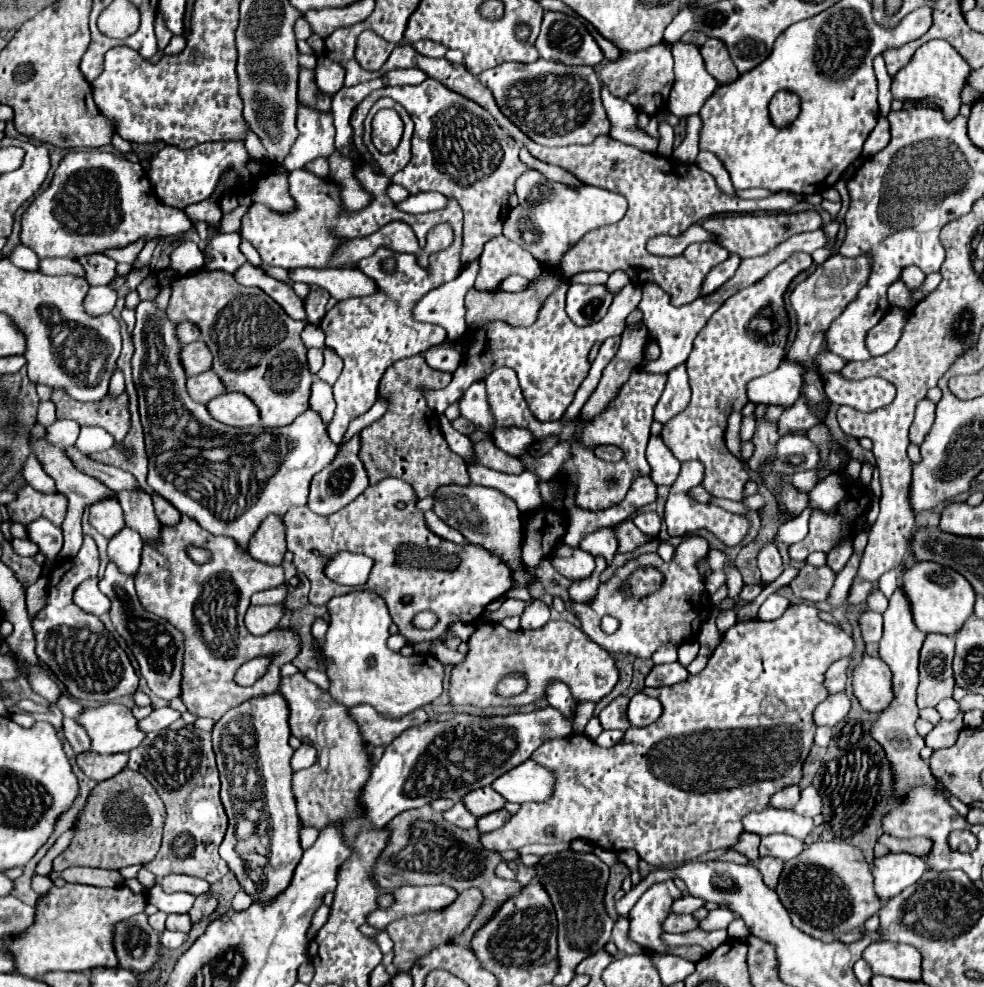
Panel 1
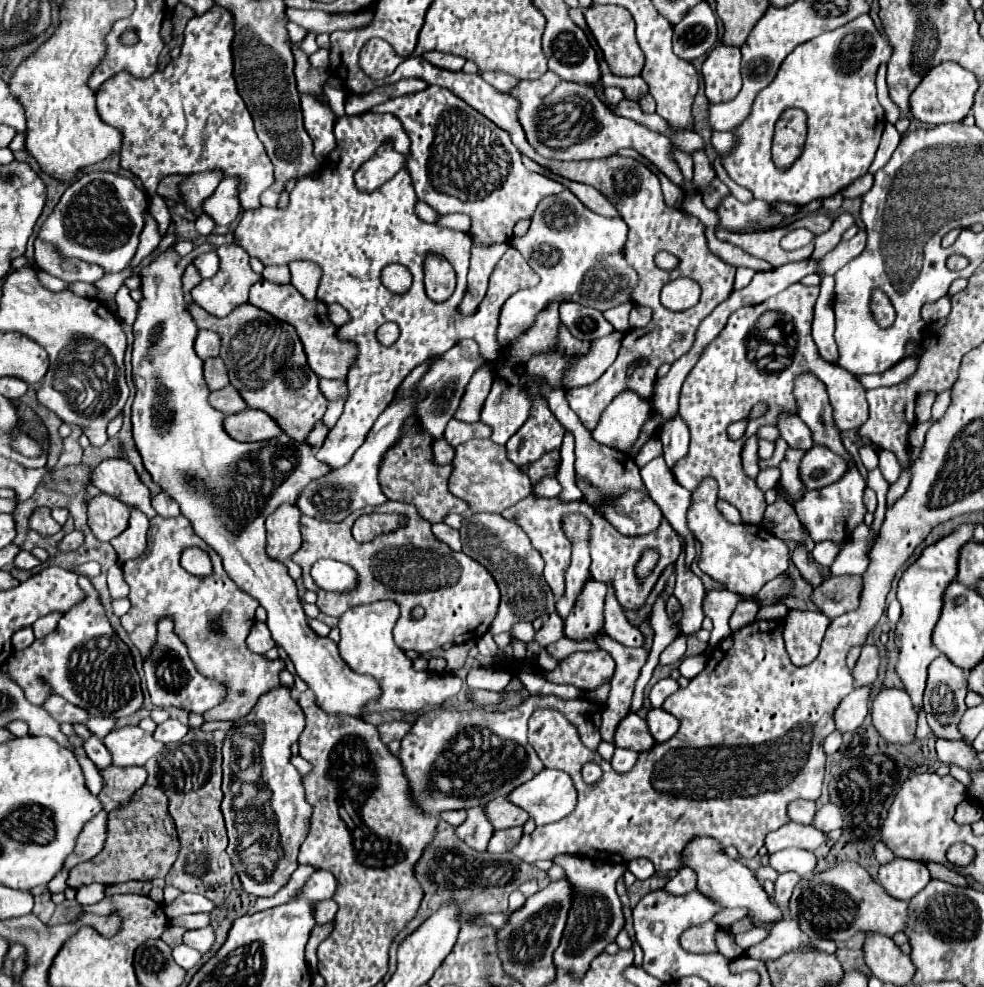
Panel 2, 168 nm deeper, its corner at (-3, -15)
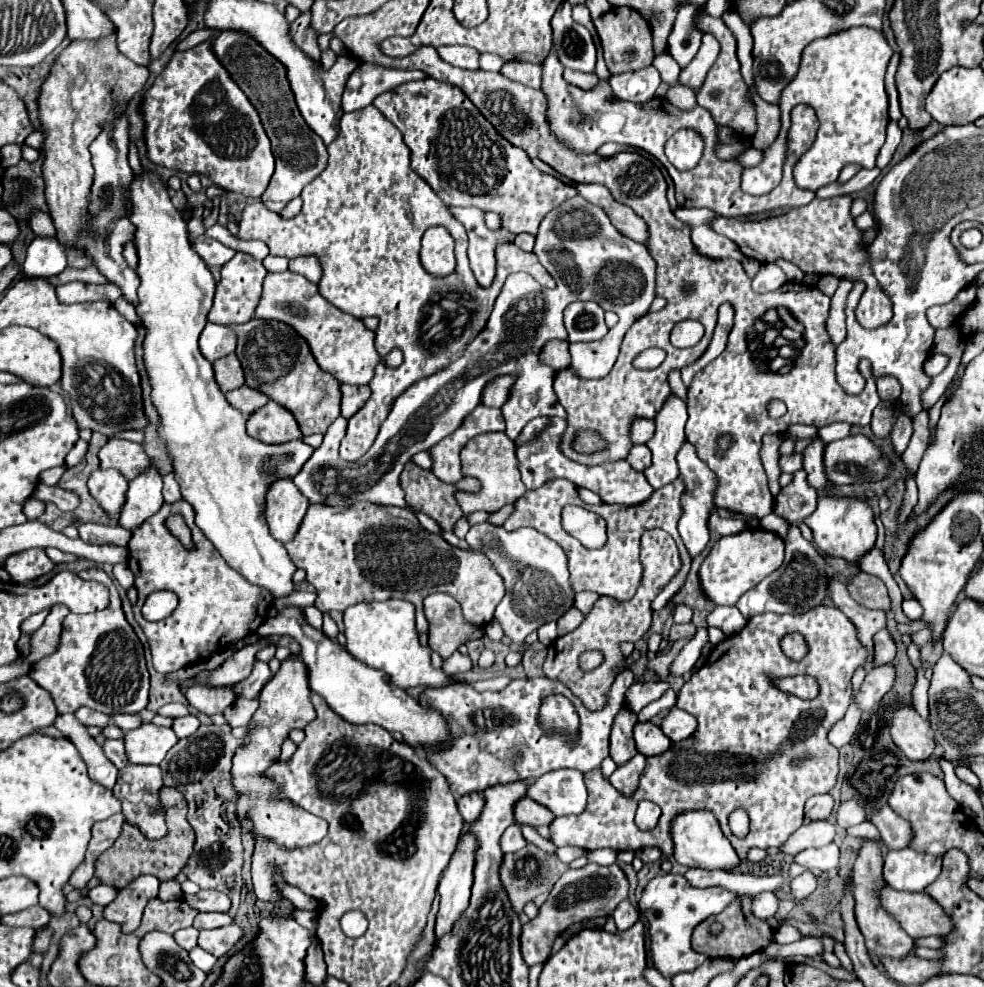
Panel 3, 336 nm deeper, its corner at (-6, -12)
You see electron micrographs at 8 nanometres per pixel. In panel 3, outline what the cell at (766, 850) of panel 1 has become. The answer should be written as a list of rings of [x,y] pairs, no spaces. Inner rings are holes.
[[[828,844],[822,848],[810,848],[804,852],[798,852],[794,856],[794,862],[804,866],[804,868],[818,868],[818,870],[830,870],[838,866],[838,846],[836,844]]]

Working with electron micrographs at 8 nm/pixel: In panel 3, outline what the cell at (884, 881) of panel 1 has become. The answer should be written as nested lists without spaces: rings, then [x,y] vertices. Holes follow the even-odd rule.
[[[912,848],[890,850],[884,858],[884,880],[888,886],[904,892],[922,892],[940,874],[942,860],[920,854]]]

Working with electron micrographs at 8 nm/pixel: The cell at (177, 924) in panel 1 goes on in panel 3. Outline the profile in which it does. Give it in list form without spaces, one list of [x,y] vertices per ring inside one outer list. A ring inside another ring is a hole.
[[[228,924],[226,928],[216,930],[202,930],[198,938],[198,946],[206,952],[214,954],[216,958],[224,956],[238,940],[242,938],[242,930],[236,924]]]

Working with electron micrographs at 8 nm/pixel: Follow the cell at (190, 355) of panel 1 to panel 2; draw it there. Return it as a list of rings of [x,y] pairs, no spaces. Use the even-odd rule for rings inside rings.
[[[207,359],[205,361],[205,381],[211,391],[223,389],[229,385],[229,375],[223,359]]]

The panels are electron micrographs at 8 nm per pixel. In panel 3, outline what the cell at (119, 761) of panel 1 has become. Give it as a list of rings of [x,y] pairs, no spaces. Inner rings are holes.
[[[128,764],[118,772],[118,780],[114,784],[114,796],[122,802],[122,814],[126,820],[134,826],[138,826],[146,838],[162,838],[166,834],[166,822],[164,814],[160,810],[160,800],[158,800],[158,790],[162,788],[162,770],[158,766],[134,766]]]

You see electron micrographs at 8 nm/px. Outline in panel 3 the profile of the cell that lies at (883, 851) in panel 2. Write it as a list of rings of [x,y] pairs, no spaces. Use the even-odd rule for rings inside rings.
[[[884,806],[880,812],[876,812],[872,816],[872,824],[880,830],[882,842],[890,848],[890,850],[902,850],[908,846],[910,838],[912,838],[912,828],[906,820],[902,820],[900,816],[896,816],[888,806]]]

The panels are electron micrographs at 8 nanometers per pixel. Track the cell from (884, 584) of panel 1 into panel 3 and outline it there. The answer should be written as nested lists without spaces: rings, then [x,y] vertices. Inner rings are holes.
[[[904,600],[904,602],[902,602],[902,610],[904,610],[904,614],[906,614],[910,620],[918,620],[920,614],[922,614],[922,608],[920,608],[920,604],[918,604],[916,600]]]

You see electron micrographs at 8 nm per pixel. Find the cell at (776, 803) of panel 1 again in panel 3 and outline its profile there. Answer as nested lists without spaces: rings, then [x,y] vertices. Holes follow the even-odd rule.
[[[822,794],[822,796],[812,796],[810,800],[806,800],[806,818],[810,820],[826,820],[832,812],[834,800],[830,794]]]

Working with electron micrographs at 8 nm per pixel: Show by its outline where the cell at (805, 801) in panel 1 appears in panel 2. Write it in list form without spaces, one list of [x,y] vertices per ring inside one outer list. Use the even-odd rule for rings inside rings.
[[[833,803],[825,805],[823,809],[817,811],[815,815],[815,821],[813,821],[815,827],[819,827],[819,831],[833,831],[833,829],[841,829],[843,827],[843,815],[841,815],[841,809]]]

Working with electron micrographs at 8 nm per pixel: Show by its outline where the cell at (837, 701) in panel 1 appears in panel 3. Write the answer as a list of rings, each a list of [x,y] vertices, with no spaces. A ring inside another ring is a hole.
[[[892,664],[876,666],[866,674],[860,690],[854,696],[854,702],[858,704],[858,708],[862,708],[862,712],[866,712],[874,704],[878,704],[878,700],[882,700],[882,696],[892,686],[894,686],[894,666]]]

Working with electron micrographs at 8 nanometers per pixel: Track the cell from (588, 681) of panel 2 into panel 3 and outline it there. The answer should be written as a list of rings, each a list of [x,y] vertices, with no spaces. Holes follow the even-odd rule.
[[[584,652],[580,656],[580,668],[582,670],[594,670],[598,668],[598,664],[602,664],[602,654],[600,652]]]

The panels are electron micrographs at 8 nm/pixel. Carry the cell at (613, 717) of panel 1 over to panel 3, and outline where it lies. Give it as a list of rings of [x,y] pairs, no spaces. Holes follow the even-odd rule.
[[[638,722],[634,726],[634,740],[636,740],[636,748],[640,754],[644,756],[656,756],[662,754],[664,750],[668,750],[670,740],[664,736],[664,732],[654,726],[652,722]]]

